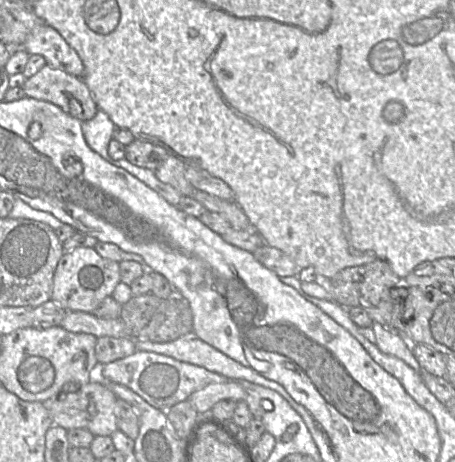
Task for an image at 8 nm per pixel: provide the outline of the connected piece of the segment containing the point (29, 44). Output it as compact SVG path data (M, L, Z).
M47 24L34 27L23 46L12 49L22 49L30 55L38 54L45 58L46 65L51 68L83 78L84 65L79 55L54 28Z

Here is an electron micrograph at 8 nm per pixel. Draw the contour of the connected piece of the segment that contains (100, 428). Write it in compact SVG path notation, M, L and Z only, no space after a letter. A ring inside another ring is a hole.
M93 381L80 386L76 392L63 392L59 397L50 398L43 403L56 426L64 429L86 429L94 436L111 436L118 430L115 407L118 397L104 383Z

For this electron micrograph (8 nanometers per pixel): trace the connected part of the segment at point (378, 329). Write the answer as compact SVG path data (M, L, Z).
M375 321L370 328L358 327L358 332L375 344L381 352L403 360L420 375L424 373L412 353L412 345L400 333Z

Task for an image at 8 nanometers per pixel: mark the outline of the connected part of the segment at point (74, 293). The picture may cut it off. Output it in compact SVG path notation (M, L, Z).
M75 248L65 252L57 264L51 300L67 311L93 313L106 297L112 296L120 281L119 263L102 257L94 248Z

